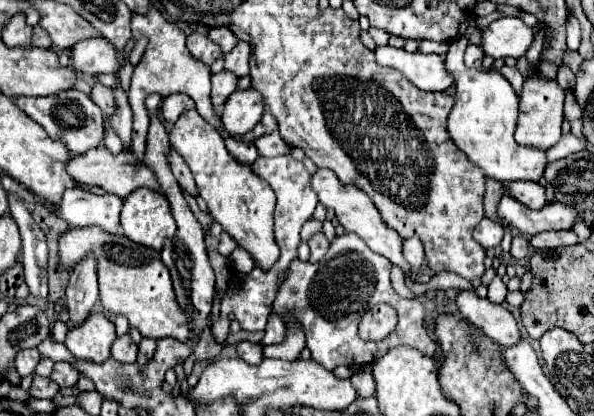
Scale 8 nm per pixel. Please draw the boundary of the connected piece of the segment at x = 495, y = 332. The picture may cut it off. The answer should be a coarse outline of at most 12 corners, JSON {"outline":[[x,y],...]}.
{"outline":[[460,291],[456,305],[502,349],[520,341],[516,319],[502,305]]}

